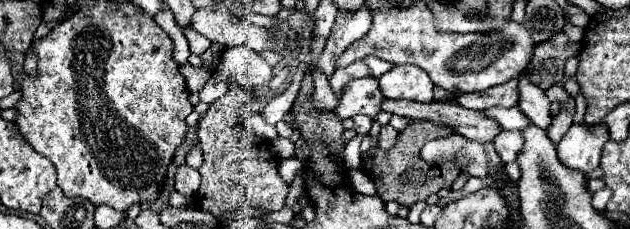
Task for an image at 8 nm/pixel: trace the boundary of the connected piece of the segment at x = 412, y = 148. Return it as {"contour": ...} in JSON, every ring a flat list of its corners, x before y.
{"contour":[[411,122,397,138,397,144,391,150,381,150,377,148,377,152,371,158,371,164,363,168,363,172,373,180,375,188,377,188,377,196,383,202,391,202,395,200,397,204,411,208,413,204,427,200,427,196,437,194,441,188,451,188,451,184,457,180,459,176,459,168,453,162,439,162,439,164,427,164,425,160,421,160,419,150,427,140,439,138,441,134,451,134,453,130,447,126,435,126,433,122]]}

